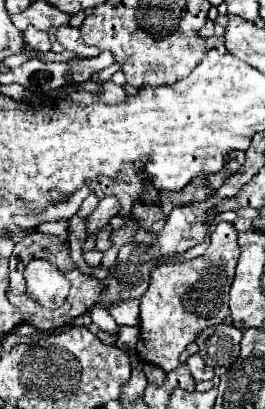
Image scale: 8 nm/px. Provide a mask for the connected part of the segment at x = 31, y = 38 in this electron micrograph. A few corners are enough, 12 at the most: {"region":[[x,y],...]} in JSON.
{"region":[[34,27],[24,31],[26,45],[36,51],[50,51],[48,33]]}

